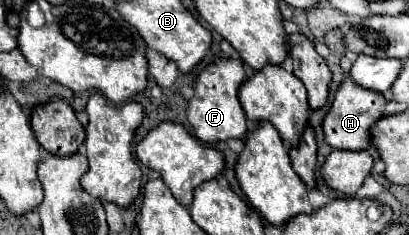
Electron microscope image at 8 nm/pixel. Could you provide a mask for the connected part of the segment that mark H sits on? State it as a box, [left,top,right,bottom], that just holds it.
[323,77,387,149]

